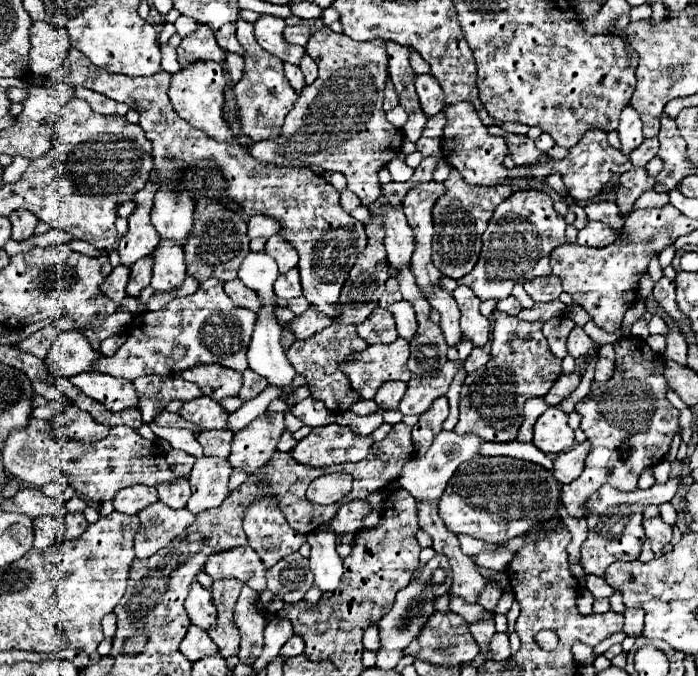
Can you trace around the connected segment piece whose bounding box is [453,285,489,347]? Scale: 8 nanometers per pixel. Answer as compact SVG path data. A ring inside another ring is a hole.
M463 285L453 291L453 297L461 311L463 335L473 343L473 347L485 347L485 343L489 341L489 321L479 313L481 301L475 299L475 293Z

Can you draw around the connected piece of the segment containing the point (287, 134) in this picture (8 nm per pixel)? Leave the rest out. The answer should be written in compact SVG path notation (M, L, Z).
M323 25L311 35L305 49L319 65L317 81L313 85L307 85L299 93L295 107L285 119L283 135L279 135L279 139L253 143L249 151L255 159L265 161L265 163L287 165L287 167L317 165L325 171L339 171L347 179L347 189L357 193L361 203L369 207L381 195L381 185L377 181L379 169L385 167L401 151L401 145L403 145L403 133L399 133L399 129L395 129L385 119L385 111L383 111L383 89L385 89L385 79L387 79L385 41L383 39L351 41L347 35L335 33Z

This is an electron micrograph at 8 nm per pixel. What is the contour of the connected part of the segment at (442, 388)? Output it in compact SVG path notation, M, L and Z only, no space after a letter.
M447 361L445 363L445 373L439 375L437 379L435 377L417 377L415 375L407 383L407 391L405 391L403 399L401 399L399 411L403 415L423 415L425 411L429 411L433 401L447 393L457 369L459 369L457 363Z

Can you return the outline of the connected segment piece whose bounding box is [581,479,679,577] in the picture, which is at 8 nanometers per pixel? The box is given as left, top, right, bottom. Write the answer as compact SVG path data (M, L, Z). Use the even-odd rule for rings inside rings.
M669 479L667 483L655 483L653 487L641 491L635 489L631 493L623 493L613 489L611 485L603 485L585 501L585 519L589 523L589 535L581 545L581 563L589 575L603 577L607 567L615 561L635 561L641 555L641 547L645 541L645 531L641 527L643 509L647 505L661 505L675 497L679 479Z

